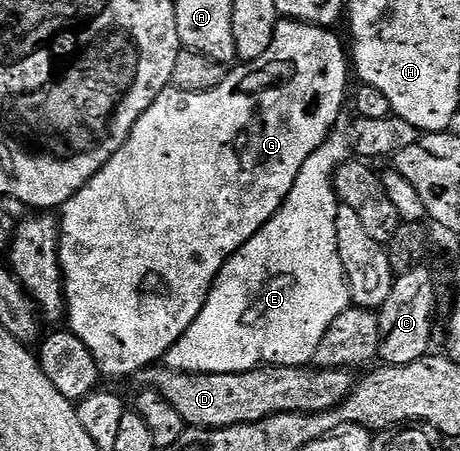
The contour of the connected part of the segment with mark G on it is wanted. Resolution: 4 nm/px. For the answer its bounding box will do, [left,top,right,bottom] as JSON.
[58,18,349,376]

